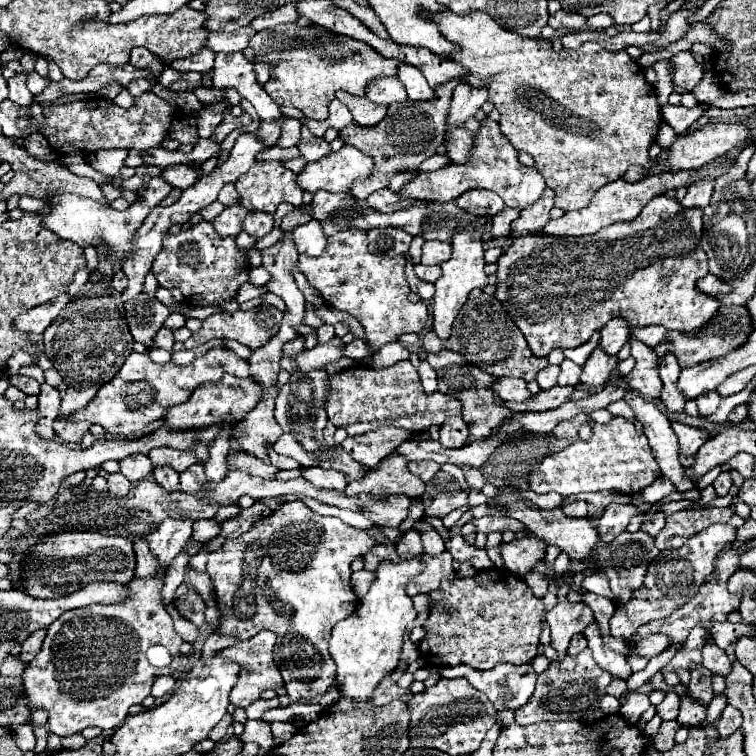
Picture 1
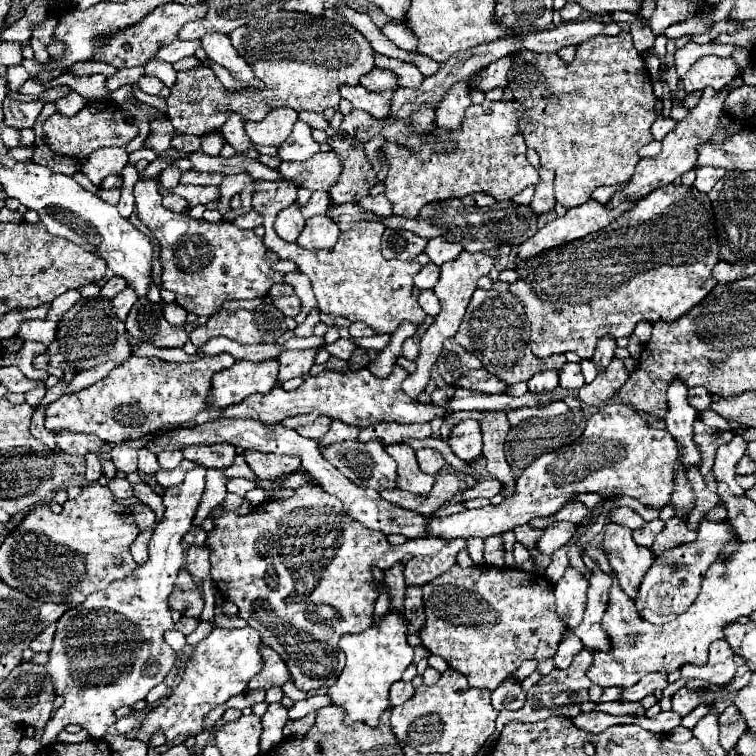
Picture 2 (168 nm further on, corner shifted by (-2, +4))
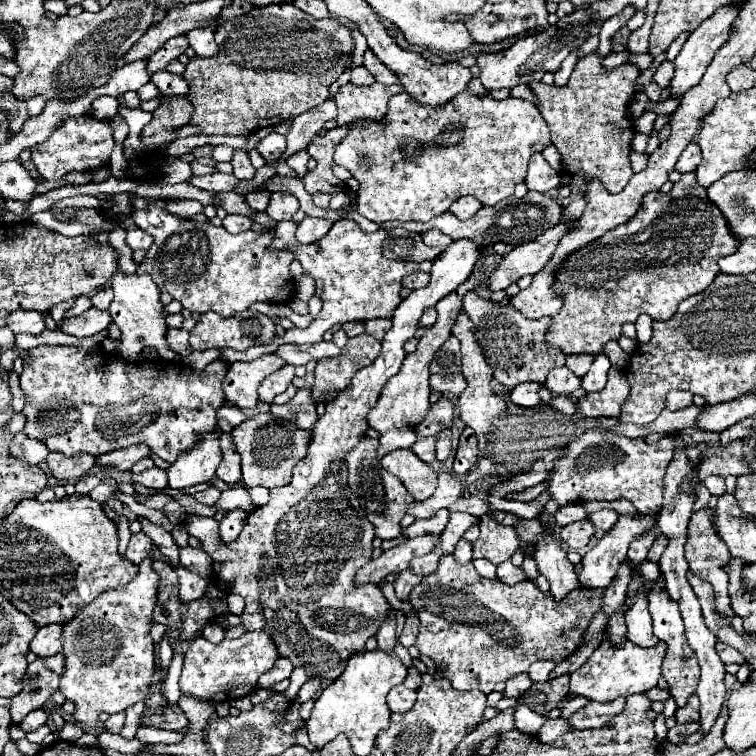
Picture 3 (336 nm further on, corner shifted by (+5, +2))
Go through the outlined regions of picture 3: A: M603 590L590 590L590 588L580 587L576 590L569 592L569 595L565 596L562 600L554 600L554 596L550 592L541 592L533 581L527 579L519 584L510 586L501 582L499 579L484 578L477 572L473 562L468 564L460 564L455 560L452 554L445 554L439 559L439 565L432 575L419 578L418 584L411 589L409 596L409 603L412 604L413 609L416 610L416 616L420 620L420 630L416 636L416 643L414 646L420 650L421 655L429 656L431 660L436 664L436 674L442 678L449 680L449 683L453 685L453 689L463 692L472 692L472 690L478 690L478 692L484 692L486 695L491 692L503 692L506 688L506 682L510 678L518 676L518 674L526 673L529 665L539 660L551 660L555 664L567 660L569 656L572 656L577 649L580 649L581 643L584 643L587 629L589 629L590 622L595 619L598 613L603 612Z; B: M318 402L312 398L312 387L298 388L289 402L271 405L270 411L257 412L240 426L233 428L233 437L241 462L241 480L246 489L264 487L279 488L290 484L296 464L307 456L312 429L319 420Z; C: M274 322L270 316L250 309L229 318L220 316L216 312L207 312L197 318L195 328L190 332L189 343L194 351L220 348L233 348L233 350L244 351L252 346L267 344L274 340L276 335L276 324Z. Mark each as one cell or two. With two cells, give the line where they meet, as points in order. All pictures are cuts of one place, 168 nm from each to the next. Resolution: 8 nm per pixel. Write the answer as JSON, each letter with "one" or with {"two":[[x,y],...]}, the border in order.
{"A":"one","B":{"two":[[269,411],[278,418],[289,419],[299,427],[311,431]]},"C":"one"}

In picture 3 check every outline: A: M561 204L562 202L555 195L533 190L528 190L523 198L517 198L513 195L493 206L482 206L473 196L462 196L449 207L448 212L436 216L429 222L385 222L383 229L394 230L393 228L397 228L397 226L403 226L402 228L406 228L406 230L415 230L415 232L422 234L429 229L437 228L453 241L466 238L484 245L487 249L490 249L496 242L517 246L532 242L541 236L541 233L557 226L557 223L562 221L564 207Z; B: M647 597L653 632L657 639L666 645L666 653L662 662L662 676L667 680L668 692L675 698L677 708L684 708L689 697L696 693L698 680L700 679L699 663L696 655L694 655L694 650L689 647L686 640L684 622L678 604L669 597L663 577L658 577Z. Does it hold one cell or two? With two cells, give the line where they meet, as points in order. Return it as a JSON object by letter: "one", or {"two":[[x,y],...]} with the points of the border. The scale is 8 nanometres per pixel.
{"A":{"two":[[482,207],[467,219],[459,219],[450,211],[448,212]]},"B":"one"}

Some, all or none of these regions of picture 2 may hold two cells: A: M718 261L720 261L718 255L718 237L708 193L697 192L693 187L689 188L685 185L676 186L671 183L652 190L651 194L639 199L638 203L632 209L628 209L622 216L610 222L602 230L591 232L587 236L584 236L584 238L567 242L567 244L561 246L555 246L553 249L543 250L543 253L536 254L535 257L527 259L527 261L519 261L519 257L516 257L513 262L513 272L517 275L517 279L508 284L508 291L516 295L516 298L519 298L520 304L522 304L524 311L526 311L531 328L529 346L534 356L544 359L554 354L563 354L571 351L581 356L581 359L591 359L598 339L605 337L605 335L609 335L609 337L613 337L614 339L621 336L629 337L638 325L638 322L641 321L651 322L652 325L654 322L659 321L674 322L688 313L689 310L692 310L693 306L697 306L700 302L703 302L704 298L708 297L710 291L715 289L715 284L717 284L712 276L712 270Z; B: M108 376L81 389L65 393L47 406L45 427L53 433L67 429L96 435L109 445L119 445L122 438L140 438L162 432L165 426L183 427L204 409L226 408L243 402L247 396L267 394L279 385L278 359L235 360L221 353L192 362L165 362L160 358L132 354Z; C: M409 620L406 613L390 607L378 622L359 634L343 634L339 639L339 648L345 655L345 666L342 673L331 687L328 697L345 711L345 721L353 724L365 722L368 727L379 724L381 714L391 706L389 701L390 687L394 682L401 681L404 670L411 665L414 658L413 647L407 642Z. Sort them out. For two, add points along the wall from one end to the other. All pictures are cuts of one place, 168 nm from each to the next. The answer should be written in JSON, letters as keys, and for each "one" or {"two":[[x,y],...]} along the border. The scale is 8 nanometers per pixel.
{"A":"one","B":{"two":[[237,361],[221,369],[211,379],[208,406]]},"C":"one"}

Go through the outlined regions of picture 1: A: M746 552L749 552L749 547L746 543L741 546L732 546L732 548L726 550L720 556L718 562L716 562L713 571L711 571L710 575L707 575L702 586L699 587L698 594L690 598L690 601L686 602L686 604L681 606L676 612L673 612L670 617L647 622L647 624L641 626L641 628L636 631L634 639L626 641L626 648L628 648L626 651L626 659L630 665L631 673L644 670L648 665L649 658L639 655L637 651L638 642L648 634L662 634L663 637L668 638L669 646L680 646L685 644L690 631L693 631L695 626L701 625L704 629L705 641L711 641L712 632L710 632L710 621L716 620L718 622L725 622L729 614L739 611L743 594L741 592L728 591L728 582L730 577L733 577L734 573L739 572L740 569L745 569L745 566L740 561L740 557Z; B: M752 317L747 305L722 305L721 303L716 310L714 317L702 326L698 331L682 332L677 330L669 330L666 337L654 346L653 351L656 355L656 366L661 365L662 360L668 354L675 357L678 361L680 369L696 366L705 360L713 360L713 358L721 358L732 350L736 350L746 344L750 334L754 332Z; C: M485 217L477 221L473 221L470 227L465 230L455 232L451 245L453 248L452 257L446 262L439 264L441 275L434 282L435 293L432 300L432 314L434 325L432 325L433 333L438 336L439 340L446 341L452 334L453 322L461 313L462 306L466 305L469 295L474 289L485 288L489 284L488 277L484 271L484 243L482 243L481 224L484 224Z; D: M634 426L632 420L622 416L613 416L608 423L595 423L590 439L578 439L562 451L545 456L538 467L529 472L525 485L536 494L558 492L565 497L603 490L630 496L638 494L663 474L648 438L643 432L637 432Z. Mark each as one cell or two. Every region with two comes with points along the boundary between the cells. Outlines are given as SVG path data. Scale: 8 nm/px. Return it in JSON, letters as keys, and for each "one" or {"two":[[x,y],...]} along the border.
{"A":"one","B":"one","C":"one","D":"one"}

